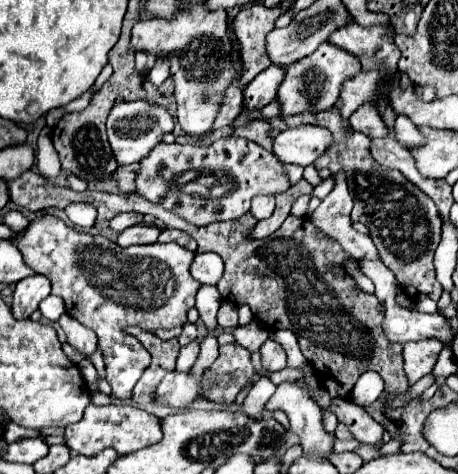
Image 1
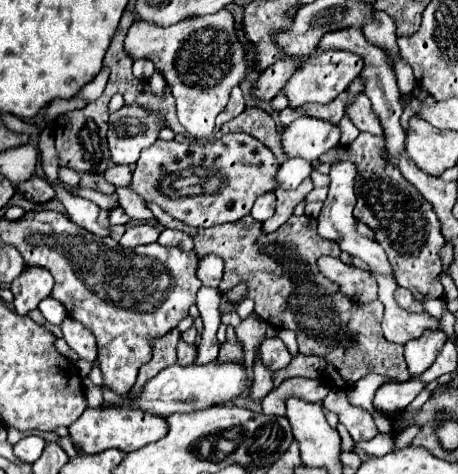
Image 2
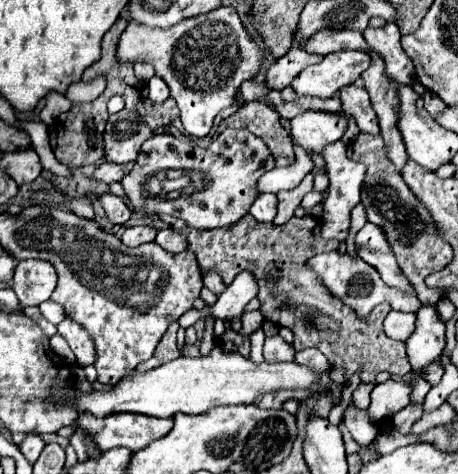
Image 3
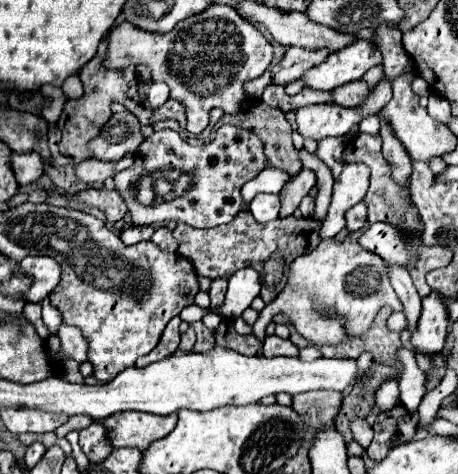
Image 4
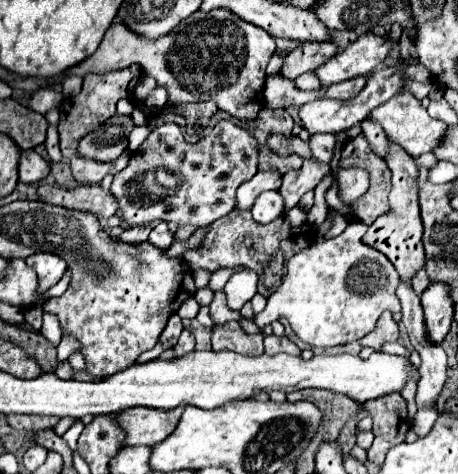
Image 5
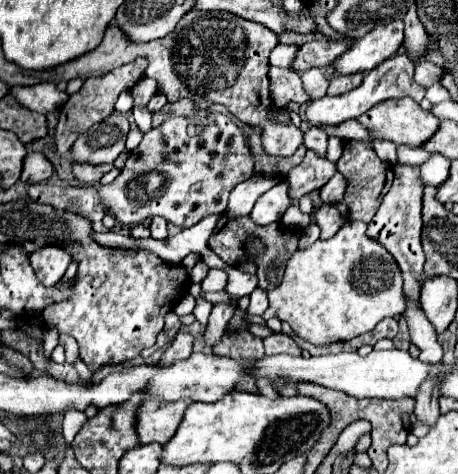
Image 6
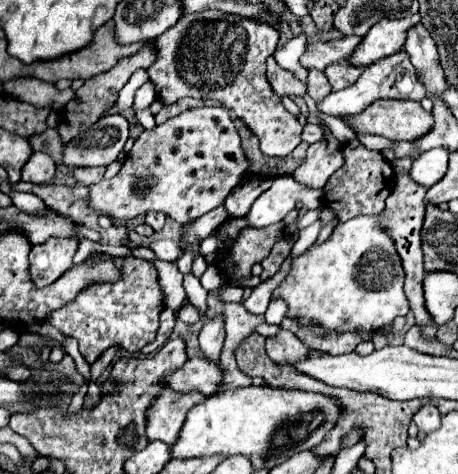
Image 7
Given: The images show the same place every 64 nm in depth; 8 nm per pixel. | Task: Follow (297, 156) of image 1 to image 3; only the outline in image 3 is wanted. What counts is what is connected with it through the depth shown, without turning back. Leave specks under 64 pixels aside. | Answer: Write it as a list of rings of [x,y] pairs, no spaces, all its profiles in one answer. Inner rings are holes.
[[[304,110],[292,120],[292,140],[302,144],[304,150],[322,152],[324,144],[336,142],[348,128],[348,118],[342,112]]]

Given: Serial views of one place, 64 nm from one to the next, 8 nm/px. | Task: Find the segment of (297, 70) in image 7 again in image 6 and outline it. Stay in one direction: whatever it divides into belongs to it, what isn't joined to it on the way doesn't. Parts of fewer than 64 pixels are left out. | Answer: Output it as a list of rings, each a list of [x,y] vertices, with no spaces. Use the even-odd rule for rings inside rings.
[[[296,44],[276,48],[270,54],[270,64],[272,66],[278,66],[278,68],[290,68],[294,64],[294,56],[298,54],[298,50],[300,50],[300,46],[296,46]]]

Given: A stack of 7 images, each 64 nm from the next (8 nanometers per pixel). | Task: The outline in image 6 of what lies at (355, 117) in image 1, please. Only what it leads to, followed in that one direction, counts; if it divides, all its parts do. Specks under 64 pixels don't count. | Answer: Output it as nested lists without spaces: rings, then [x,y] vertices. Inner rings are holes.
[[[356,72],[356,74],[348,74],[348,76],[342,76],[342,74],[332,76],[332,78],[330,78],[328,96],[338,96],[338,94],[344,94],[344,92],[356,88],[356,86],[360,84],[362,76],[364,76],[364,74],[360,74],[360,72]],[[374,138],[374,150],[376,150],[376,154],[378,154],[384,162],[396,164],[396,144],[384,142],[382,138]]]

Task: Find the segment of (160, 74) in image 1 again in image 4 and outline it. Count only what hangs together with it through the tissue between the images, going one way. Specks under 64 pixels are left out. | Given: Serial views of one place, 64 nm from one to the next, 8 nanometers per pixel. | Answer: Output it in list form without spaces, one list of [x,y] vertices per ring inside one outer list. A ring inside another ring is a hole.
[[[154,82],[152,88],[150,88],[150,92],[148,92],[148,102],[150,102],[150,106],[152,106],[152,108],[158,108],[158,106],[162,106],[166,100],[168,100],[168,86]]]

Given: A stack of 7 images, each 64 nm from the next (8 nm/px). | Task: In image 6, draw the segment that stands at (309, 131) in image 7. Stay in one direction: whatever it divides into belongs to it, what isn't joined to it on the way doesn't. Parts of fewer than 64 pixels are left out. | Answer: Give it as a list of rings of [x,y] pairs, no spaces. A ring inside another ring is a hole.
[[[308,128],[304,132],[304,144],[306,144],[306,148],[318,150],[318,154],[324,156],[326,154],[326,146],[328,146],[328,136],[320,128]]]

